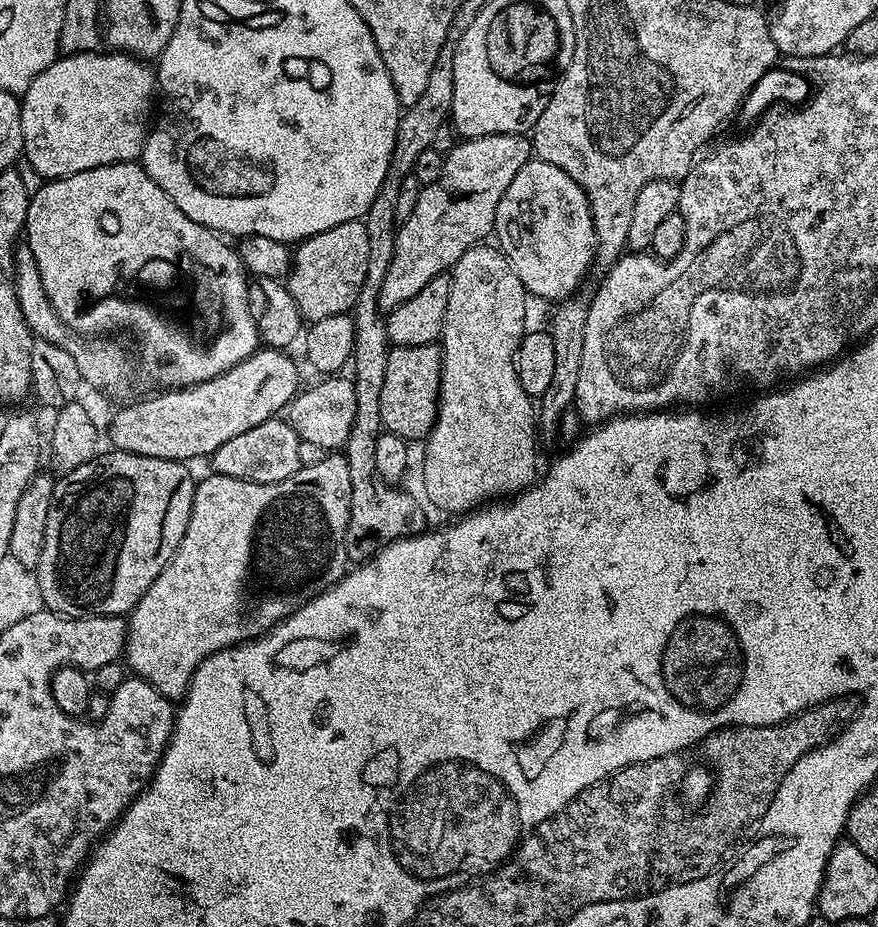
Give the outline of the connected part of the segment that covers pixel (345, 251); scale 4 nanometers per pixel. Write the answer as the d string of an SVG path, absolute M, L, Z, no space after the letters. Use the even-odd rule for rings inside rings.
M363 219L342 222L334 230L322 230L310 238L299 241L292 254L292 268L288 271L286 283L298 310L305 321L330 318L334 314L348 314L355 309L356 299L366 282L366 262L370 259L370 241L366 238L366 226Z

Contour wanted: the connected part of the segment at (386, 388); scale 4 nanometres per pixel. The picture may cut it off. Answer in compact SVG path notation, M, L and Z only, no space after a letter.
M439 343L389 347L380 411L387 431L409 442L420 442L427 437L436 421L436 401L440 399L440 364L443 361L444 353Z

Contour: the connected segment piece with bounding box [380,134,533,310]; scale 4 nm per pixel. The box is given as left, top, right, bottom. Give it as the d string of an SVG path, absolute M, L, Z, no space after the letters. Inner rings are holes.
M490 134L453 143L444 157L438 182L421 187L414 214L399 225L394 258L380 287L381 309L391 310L414 298L430 278L445 275L466 250L493 235L498 202L502 202L502 194L514 182L514 174L532 155L531 143L520 134Z

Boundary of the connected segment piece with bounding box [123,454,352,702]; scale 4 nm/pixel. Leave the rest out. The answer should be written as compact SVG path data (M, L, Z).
M328 454L322 462L314 466L301 466L286 482L273 484L259 484L238 478L226 478L215 474L208 474L205 480L201 479L196 486L190 522L186 526L186 534L176 551L173 552L168 565L154 578L150 590L142 594L139 602L133 606L128 622L128 643L125 644L123 655L126 664L135 675L141 676L150 686L154 686L167 700L179 701L188 692L192 676L196 667L210 654L220 652L224 648L233 648L235 644L246 644L258 639L269 632L275 624L286 619L294 610L301 608L307 600L312 600L319 592L326 592L336 584L349 567L350 561L346 554L344 539L346 526L350 518L350 466L343 454Z

